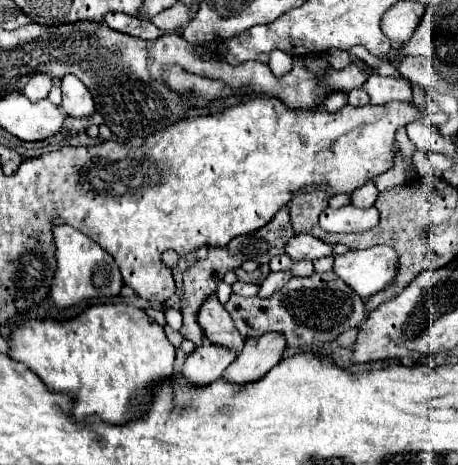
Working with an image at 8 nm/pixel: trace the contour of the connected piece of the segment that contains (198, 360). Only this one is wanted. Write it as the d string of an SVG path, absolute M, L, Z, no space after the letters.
M199 345L185 361L179 379L191 383L193 387L207 387L217 381L223 371L233 363L235 353L217 345Z

